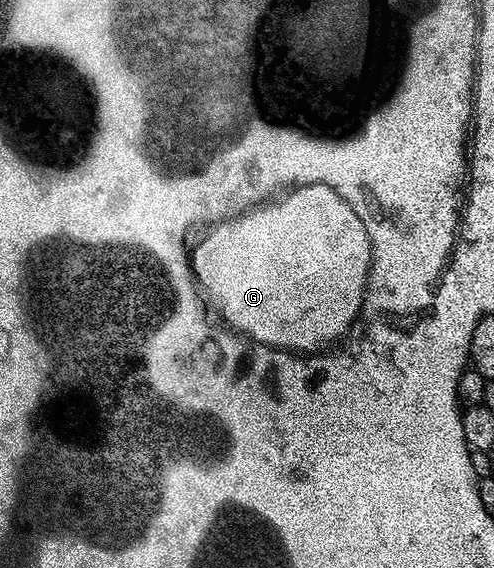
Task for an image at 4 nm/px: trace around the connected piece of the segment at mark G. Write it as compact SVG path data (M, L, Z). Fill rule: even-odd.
M324 184L298 185L290 189L286 194L280 195L262 206L255 206L242 214L236 214L228 219L220 220L214 226L208 228L211 229L196 242L195 249L190 249L189 263L193 279L202 299L209 305L210 311L212 308L224 320L222 323L230 331L262 347L278 348L280 352L319 354L330 349L336 342L342 341L343 337L350 332L352 324L358 321L359 309L363 306L363 293L367 291L371 271L371 239L361 222L361 218L357 218L354 210L329 186Z

